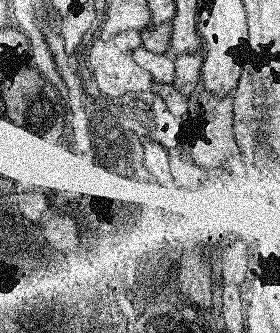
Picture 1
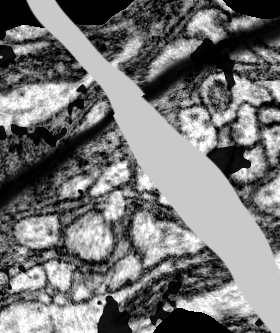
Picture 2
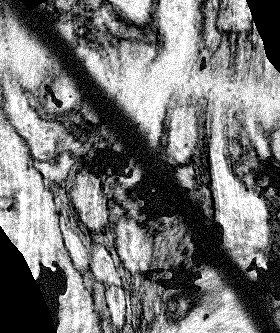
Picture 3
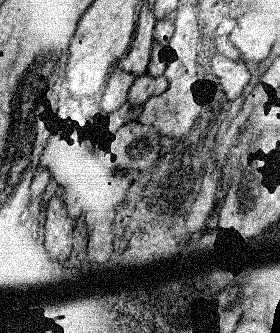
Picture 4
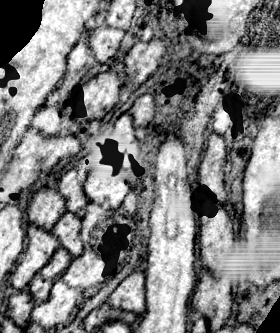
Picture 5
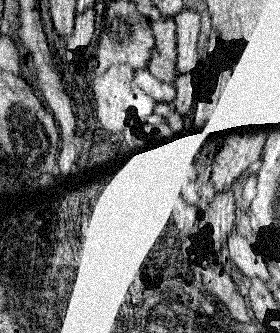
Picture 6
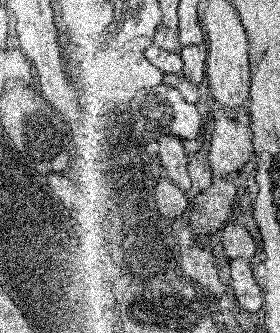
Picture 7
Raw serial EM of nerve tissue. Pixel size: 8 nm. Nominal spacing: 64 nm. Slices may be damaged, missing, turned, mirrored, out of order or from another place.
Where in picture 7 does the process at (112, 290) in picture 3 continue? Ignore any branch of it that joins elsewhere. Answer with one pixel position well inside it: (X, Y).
(249, 294)

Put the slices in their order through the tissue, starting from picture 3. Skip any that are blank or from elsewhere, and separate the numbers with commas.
3, 5, 2, 4, 1, 7, 6

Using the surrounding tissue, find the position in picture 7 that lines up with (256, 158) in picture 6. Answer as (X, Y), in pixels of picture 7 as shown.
(252, 159)

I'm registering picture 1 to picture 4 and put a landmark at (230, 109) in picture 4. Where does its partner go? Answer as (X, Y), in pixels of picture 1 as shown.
(69, 65)

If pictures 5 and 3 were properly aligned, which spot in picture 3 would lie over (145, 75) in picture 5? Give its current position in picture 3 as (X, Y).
(144, 236)

